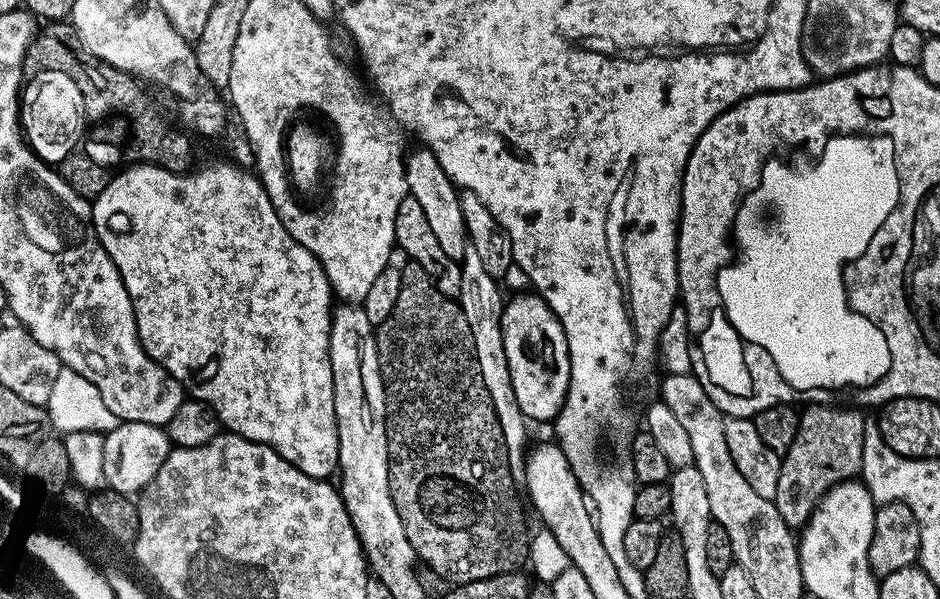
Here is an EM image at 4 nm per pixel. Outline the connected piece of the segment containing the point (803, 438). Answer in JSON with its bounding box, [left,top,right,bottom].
[776,404,864,500]

